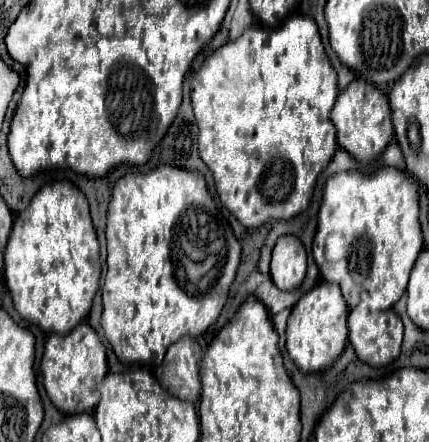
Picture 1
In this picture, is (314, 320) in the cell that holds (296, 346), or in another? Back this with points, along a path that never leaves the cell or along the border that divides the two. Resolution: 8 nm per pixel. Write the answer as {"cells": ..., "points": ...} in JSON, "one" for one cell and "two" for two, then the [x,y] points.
{"cells":"one","points":[[296,339],[312,327]]}

